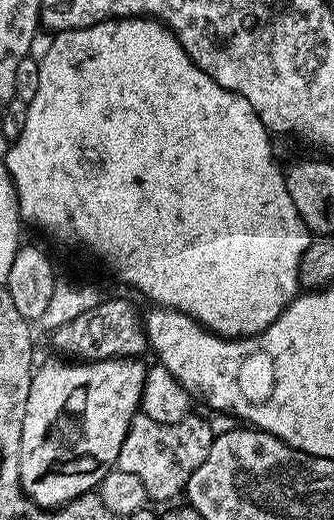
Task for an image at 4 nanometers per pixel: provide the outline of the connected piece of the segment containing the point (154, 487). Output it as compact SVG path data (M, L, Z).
M137 413L130 422L128 432L124 436L124 444L120 444L120 456L117 469L132 472L132 476L140 476L147 495L158 502L166 502L183 493L186 482L200 464L208 457L216 437L213 430L202 418L187 416L176 424L160 424L152 420L152 416Z

